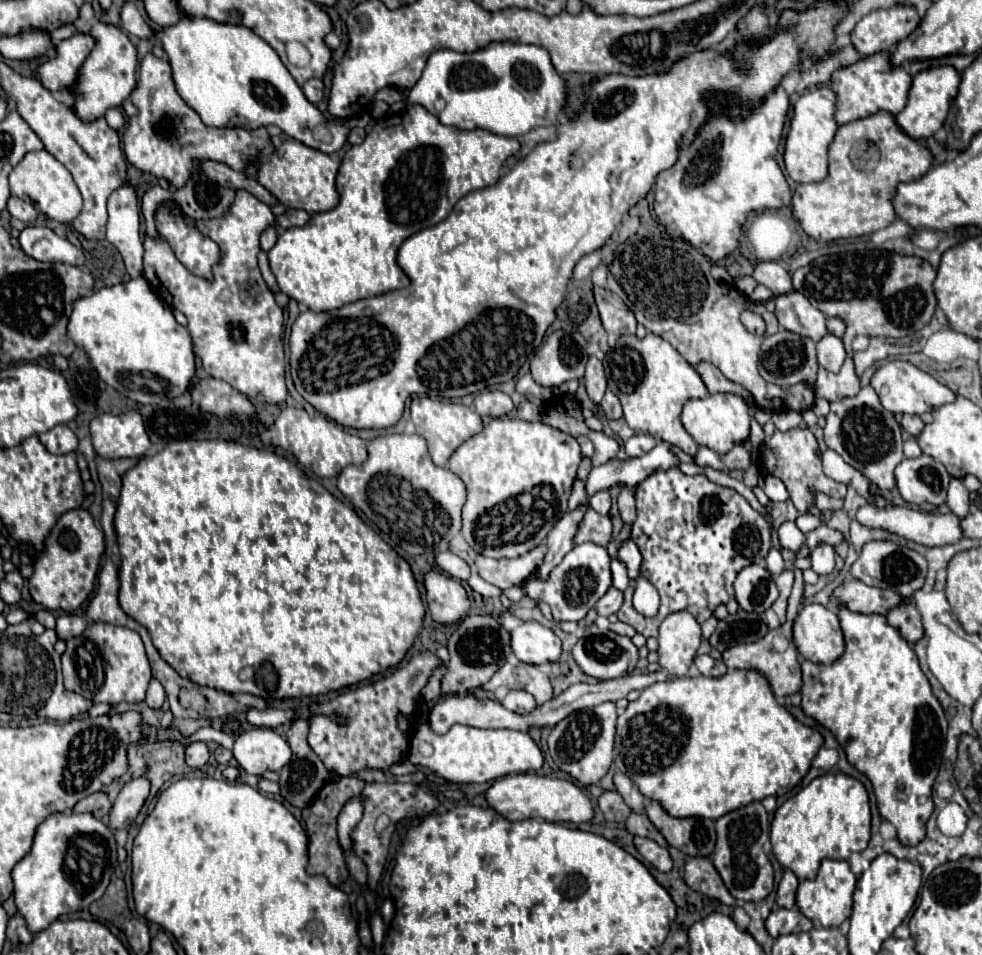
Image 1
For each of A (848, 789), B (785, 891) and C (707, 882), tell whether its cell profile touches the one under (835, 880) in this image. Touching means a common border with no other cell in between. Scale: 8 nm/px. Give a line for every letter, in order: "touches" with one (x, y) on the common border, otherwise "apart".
A: touches (819, 867)
B: touches (795, 893)
C: apart

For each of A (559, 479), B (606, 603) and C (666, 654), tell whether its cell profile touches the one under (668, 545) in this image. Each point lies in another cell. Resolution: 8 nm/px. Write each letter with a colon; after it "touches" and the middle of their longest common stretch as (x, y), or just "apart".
A: apart
B: touches (622, 602)
C: touches (676, 612)

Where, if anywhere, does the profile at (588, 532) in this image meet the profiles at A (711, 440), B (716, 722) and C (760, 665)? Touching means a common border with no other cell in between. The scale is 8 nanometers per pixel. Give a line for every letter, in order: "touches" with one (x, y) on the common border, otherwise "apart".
A: apart
B: apart
C: apart

